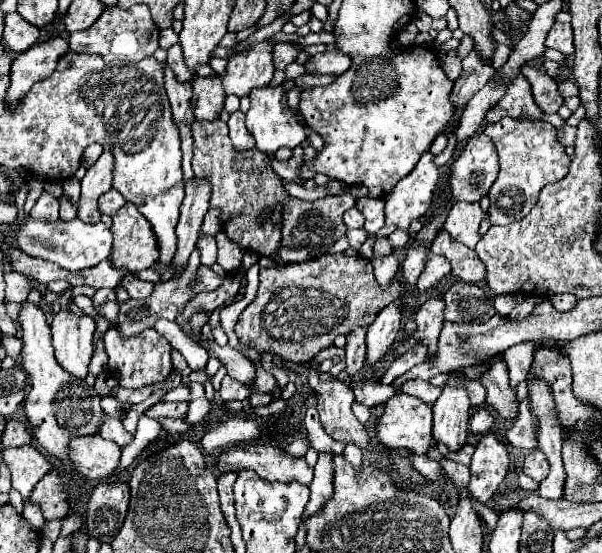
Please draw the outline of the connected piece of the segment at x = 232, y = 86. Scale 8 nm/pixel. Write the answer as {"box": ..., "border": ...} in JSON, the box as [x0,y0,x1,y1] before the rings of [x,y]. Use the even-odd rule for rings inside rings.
{"box":[222,41,274,97],"border":[[[262,41],[234,55],[228,61],[226,73],[222,75],[222,87],[226,95],[244,97],[254,87],[266,87],[272,75],[274,75],[272,45],[270,41]]]}

